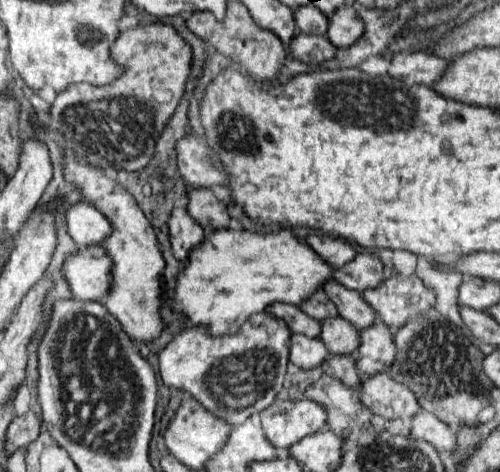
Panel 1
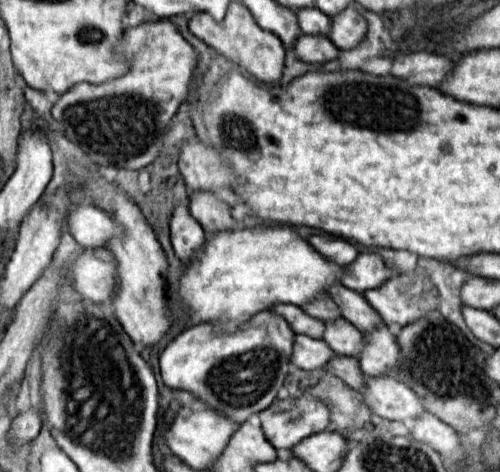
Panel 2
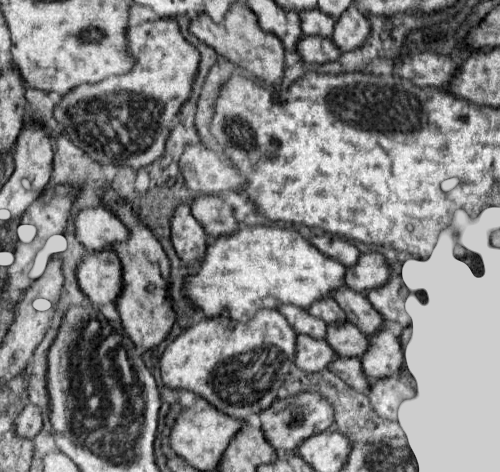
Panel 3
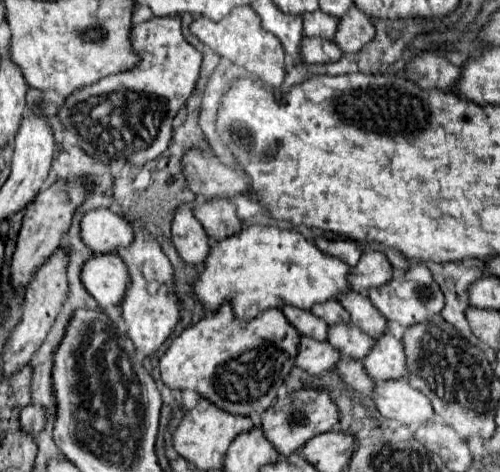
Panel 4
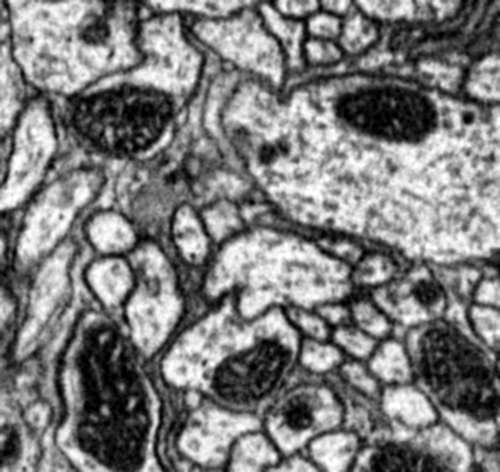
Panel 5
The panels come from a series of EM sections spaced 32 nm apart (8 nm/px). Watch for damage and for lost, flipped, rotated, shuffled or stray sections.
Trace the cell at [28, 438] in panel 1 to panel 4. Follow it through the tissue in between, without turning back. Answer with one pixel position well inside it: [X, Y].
[33, 418]

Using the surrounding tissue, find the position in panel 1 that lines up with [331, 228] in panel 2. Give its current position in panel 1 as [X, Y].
[331, 228]

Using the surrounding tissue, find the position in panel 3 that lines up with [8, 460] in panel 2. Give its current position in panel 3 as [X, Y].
[8, 460]

